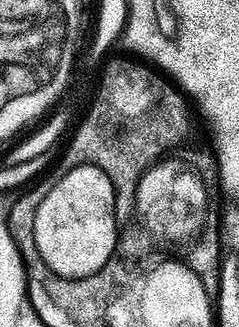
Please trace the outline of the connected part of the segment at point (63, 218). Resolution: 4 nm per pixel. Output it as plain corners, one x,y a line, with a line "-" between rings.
79,165
59,179
34,218
34,240
42,259
60,277
94,275
115,249
118,226
114,187
97,165

